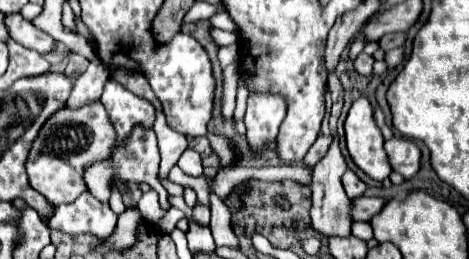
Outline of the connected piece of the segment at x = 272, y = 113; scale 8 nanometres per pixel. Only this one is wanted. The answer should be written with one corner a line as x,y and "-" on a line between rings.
250,94
248,108
244,116
246,137
250,143
253,158
258,158
268,150
268,144
276,138
278,126
286,116
286,102
282,96

